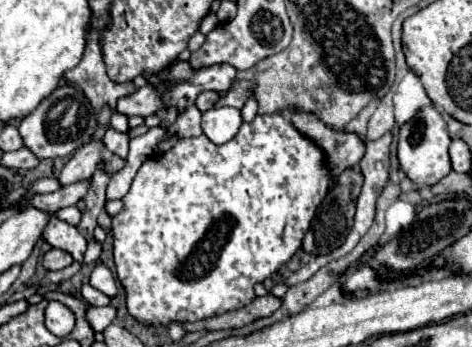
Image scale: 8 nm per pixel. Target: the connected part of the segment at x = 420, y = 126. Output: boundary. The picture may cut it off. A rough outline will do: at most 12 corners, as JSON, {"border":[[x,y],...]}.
{"border":[[427,105],[399,129],[399,165],[415,185],[451,171],[443,115]]}

